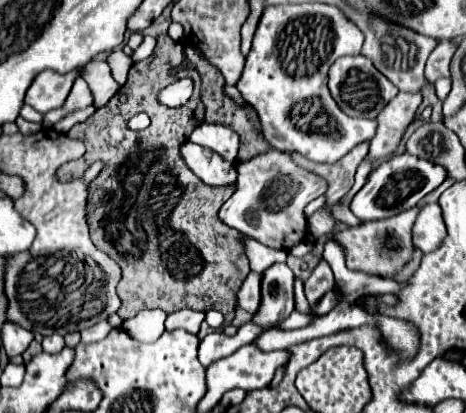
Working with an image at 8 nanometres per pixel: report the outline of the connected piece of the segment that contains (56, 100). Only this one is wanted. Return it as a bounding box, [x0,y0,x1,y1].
[26,68,82,114]

